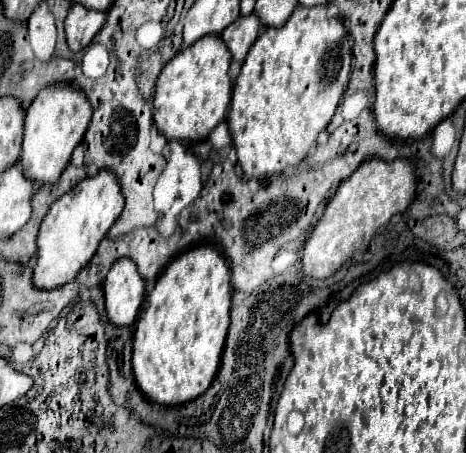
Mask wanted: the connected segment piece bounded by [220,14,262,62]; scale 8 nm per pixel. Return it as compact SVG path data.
M254 14L238 16L238 20L234 20L234 24L230 24L228 28L222 30L220 38L228 46L228 50L232 54L232 60L242 62L246 58L250 46L258 38L260 30L262 30L262 24L260 24L258 16L254 16Z

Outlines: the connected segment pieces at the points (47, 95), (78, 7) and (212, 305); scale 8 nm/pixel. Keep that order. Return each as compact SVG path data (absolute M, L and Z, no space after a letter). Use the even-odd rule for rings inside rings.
M58 82L38 92L24 120L24 142L22 142L22 156L20 156L24 174L34 182L54 184L60 178L66 164L70 162L72 150L82 142L90 118L92 118L92 106L82 90Z
M74 4L66 18L66 38L70 50L80 52L82 48L86 48L104 22L106 22L106 12L88 10L82 4Z
M206 244L186 250L166 266L166 270L156 280L154 290L142 302L134 332L132 374L140 392L148 400L166 406L176 406L190 402L208 390L210 382L218 372L226 332L230 326L230 300L232 300L230 268L222 252L218 252L214 246Z

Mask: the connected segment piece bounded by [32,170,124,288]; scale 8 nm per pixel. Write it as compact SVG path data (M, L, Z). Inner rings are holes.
M98 170L96 176L82 180L66 196L58 198L40 226L38 252L32 276L34 286L56 288L66 284L68 280L74 280L78 270L86 266L94 256L100 240L122 214L122 208L124 208L122 188L118 184L118 178L110 170Z

